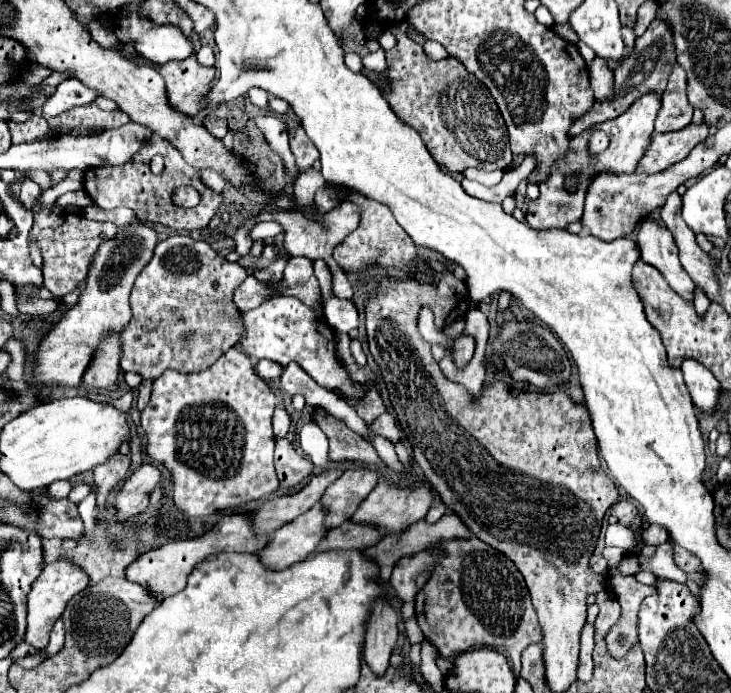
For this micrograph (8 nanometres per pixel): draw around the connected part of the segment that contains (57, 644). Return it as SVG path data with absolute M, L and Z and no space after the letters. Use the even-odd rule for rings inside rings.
M59 618L53 625L50 633L50 643L48 647L44 649L44 653L50 657L50 655L56 655L58 649L62 649L65 642L65 628L61 618Z

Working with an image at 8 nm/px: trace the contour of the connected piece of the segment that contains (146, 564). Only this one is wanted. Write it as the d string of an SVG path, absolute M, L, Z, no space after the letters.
M224 515L218 525L214 525L208 533L204 533L200 537L166 543L166 545L162 545L158 549L142 553L132 565L126 567L126 577L130 581L134 581L134 583L140 583L148 591L152 591L152 595L158 601L162 601L164 597L176 595L186 587L186 579L188 579L190 571L202 559L206 559L206 557L210 557L214 553L222 553L222 551L256 553L258 547L266 545L266 541L268 541L268 535L254 535L252 533L252 521L246 515Z

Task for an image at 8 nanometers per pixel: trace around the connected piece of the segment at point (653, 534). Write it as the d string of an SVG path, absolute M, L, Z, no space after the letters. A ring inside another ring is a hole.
M652 524L643 530L642 539L646 545L658 546L668 540L668 534L663 527Z

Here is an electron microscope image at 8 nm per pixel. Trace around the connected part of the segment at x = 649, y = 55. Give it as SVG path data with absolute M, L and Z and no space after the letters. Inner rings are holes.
M652 21L650 27L644 31L644 35L636 39L632 53L614 67L614 101L612 99L596 101L594 107L586 115L582 115L582 119L578 119L578 123L574 123L574 127L570 127L570 137L576 137L578 133L582 133L584 129L588 129L596 123L610 121L610 119L622 115L636 99L640 99L642 95L646 95L650 91L654 91L656 95L662 95L674 63L676 63L676 57L674 57L674 41L672 41L670 27L666 23Z

